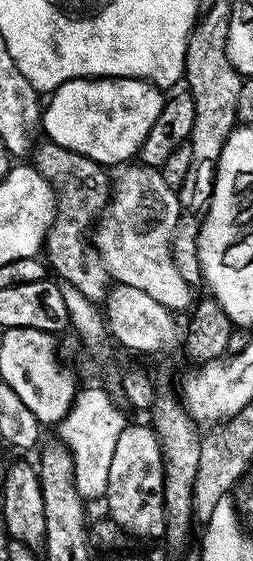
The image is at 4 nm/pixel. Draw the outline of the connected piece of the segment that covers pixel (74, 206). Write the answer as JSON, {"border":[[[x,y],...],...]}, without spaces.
{"border":[[[52,141],[43,142],[33,152],[33,166],[49,180],[57,200],[55,225],[49,236],[50,262],[55,262],[59,267],[66,286],[77,289],[86,299],[106,300],[109,268],[103,262],[93,232],[96,230],[97,220],[107,210],[113,194],[112,180],[107,180],[108,168],[73,149],[65,149]]]}

